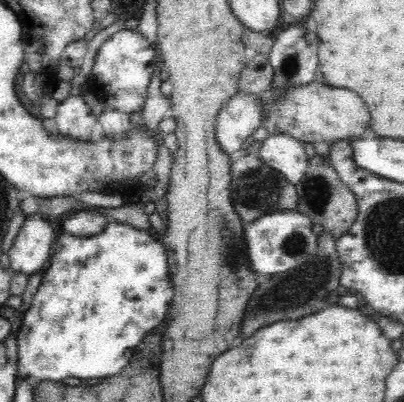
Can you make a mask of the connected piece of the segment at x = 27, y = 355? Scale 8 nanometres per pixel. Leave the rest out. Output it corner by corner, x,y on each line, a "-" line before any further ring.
107,220
106,225
91,236
82,237
67,231
61,232
55,237
50,259
45,269
41,271
41,280
37,291
30,308
24,314
22,325
16,336
19,353
17,378
29,375
29,378
33,378
34,382
40,382
40,380
57,382
61,381
61,378
79,378
80,380
81,378
107,378
107,376
122,372
123,368
129,364
141,340
151,334
154,329
159,329
160,324
166,320
173,294
173,283
170,282
169,262
165,247
144,230

